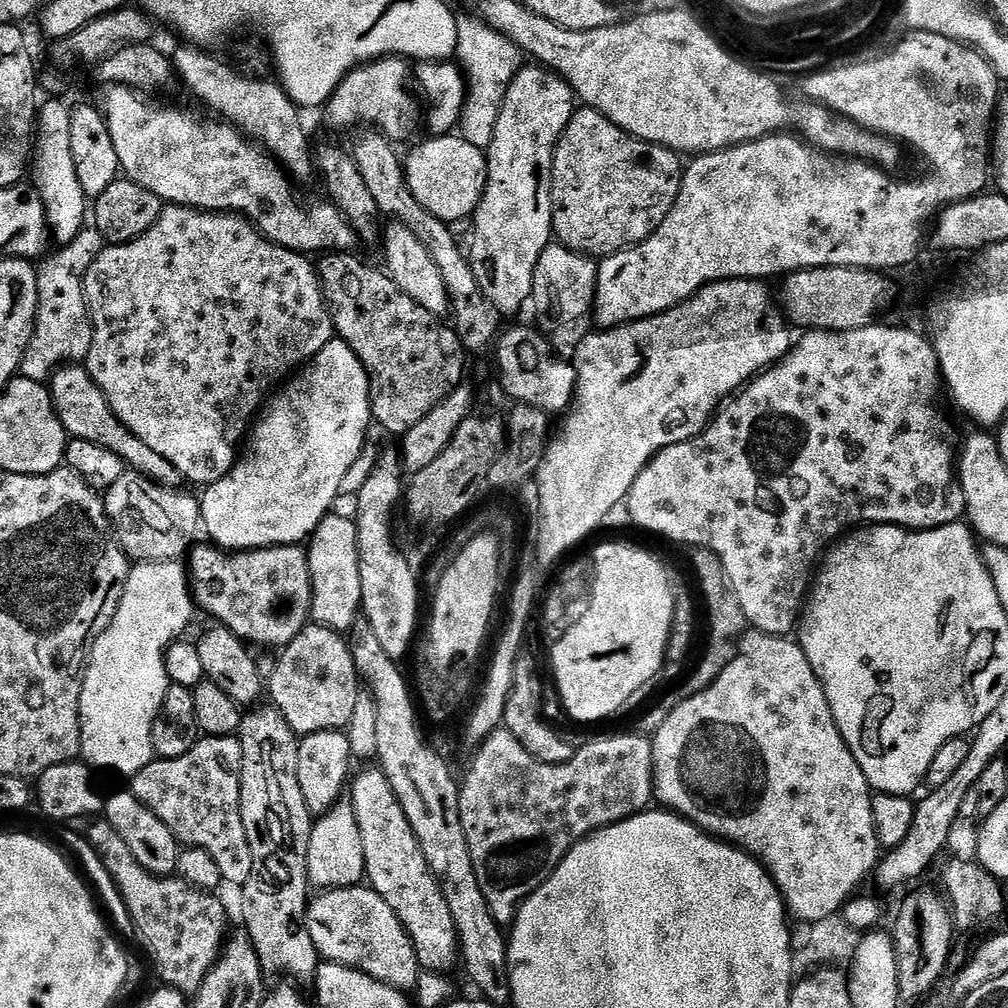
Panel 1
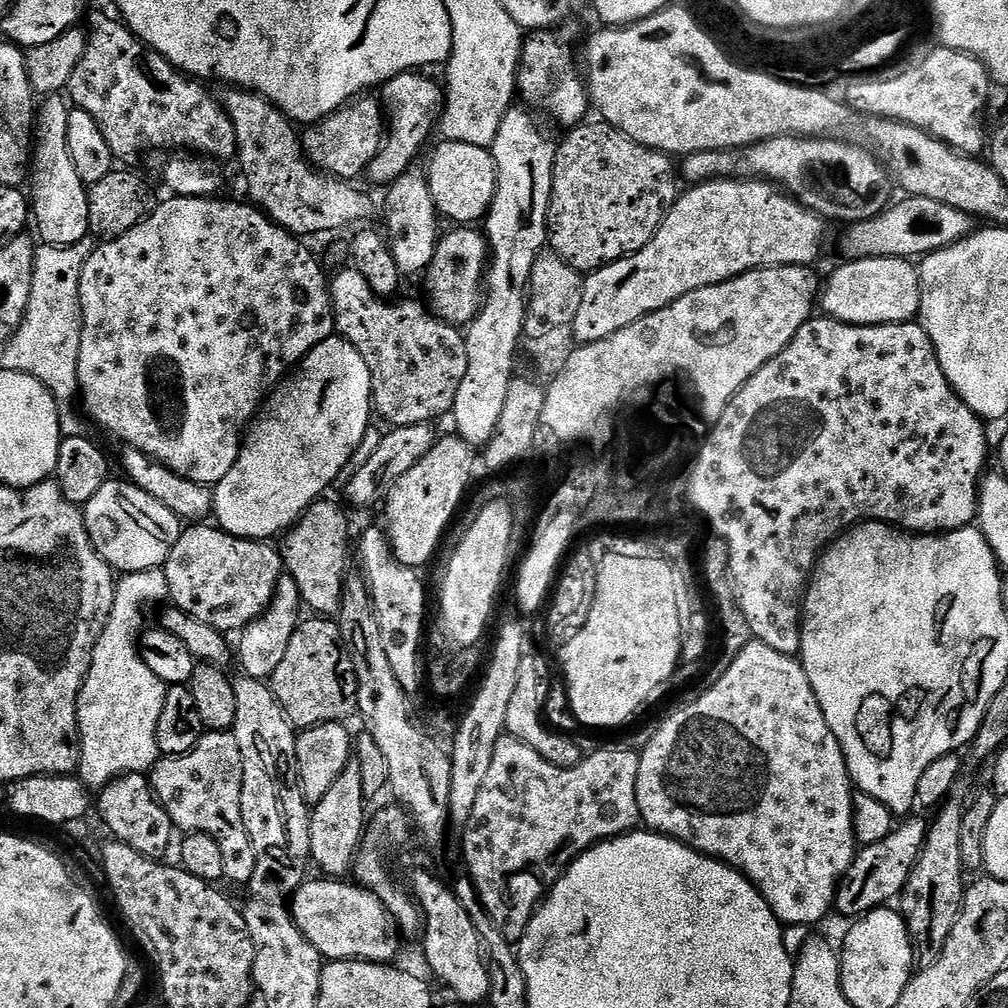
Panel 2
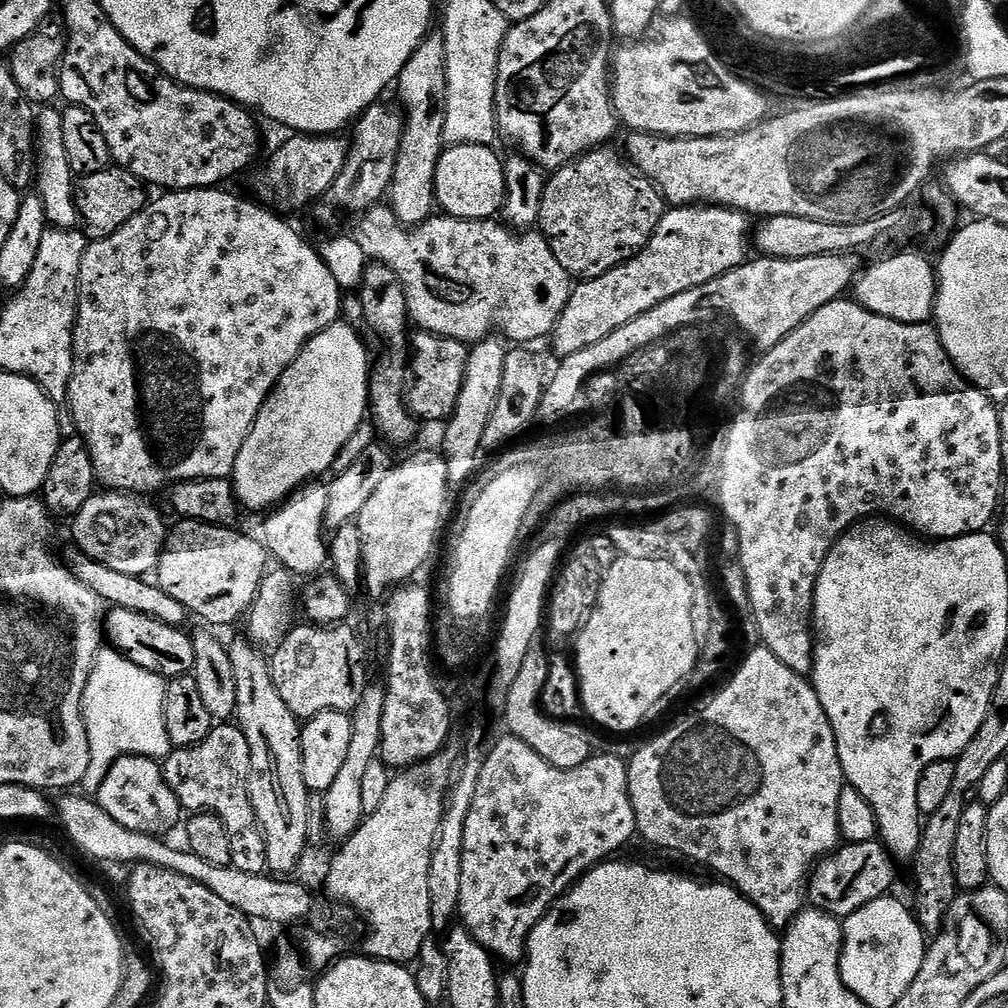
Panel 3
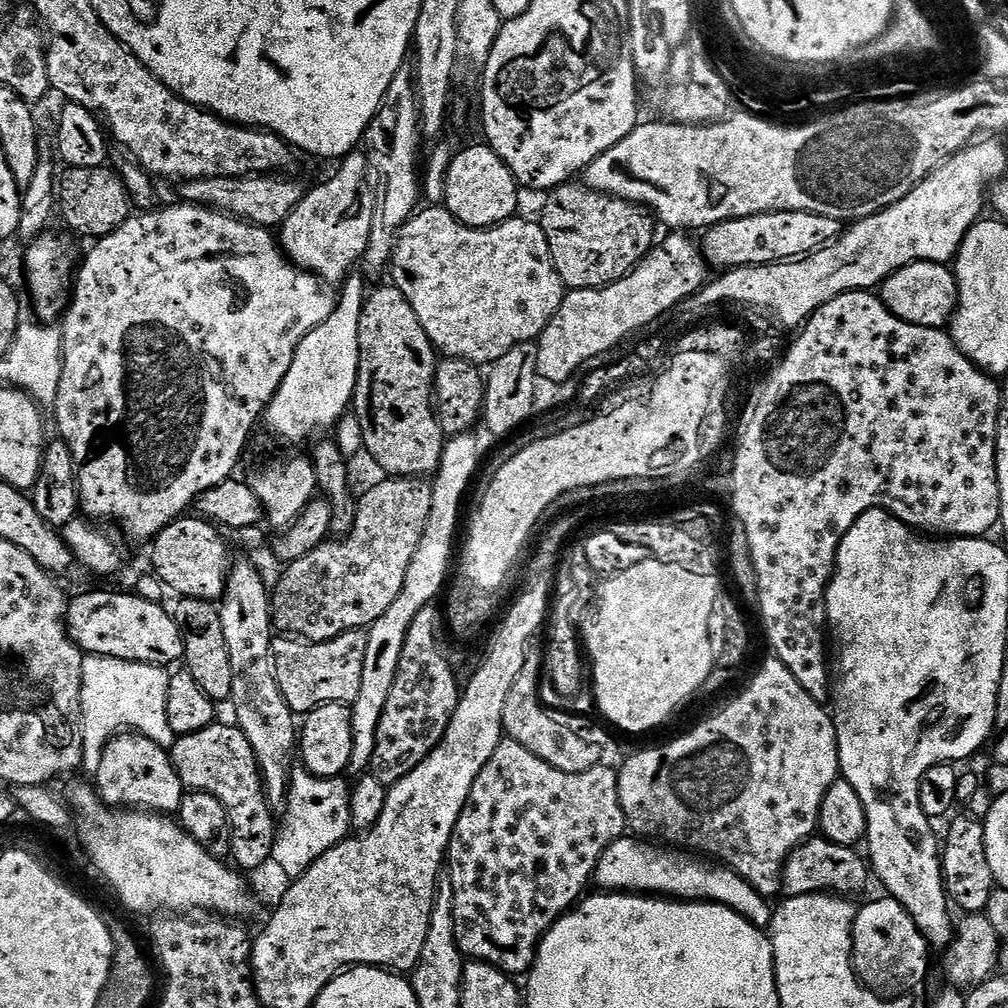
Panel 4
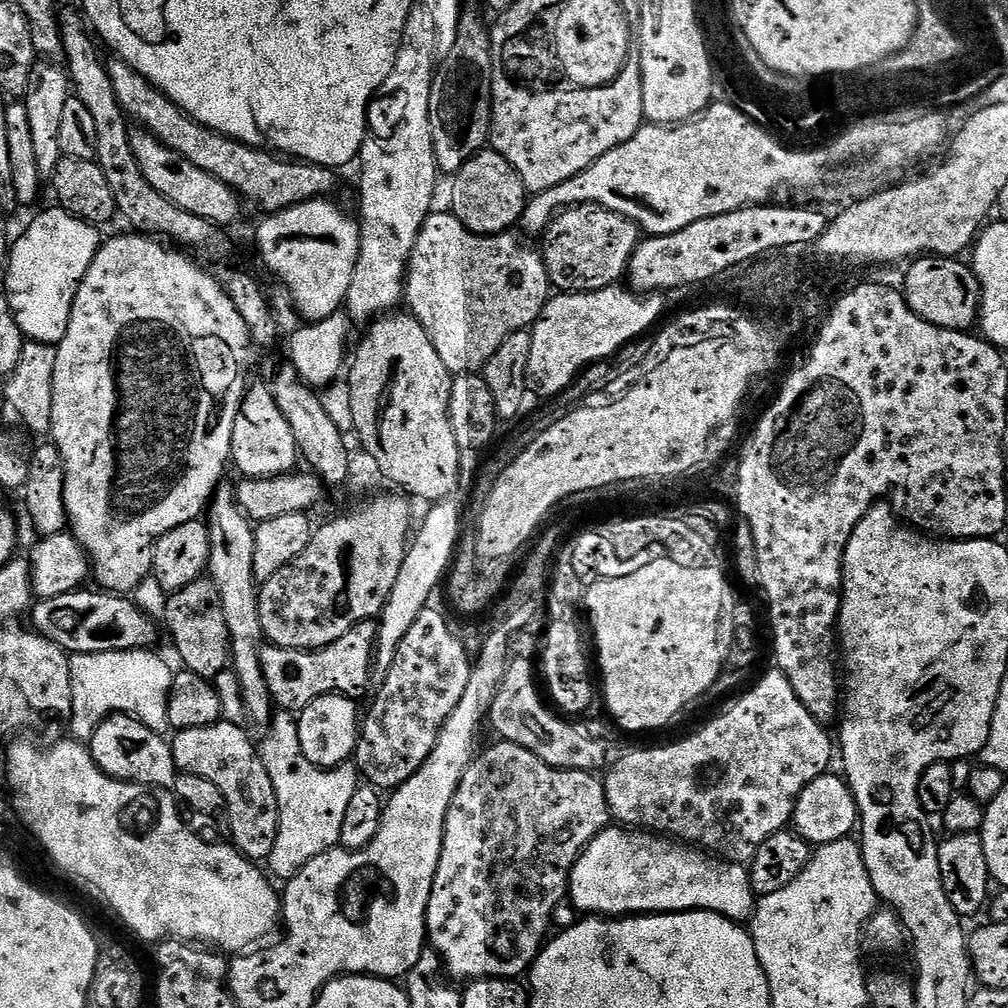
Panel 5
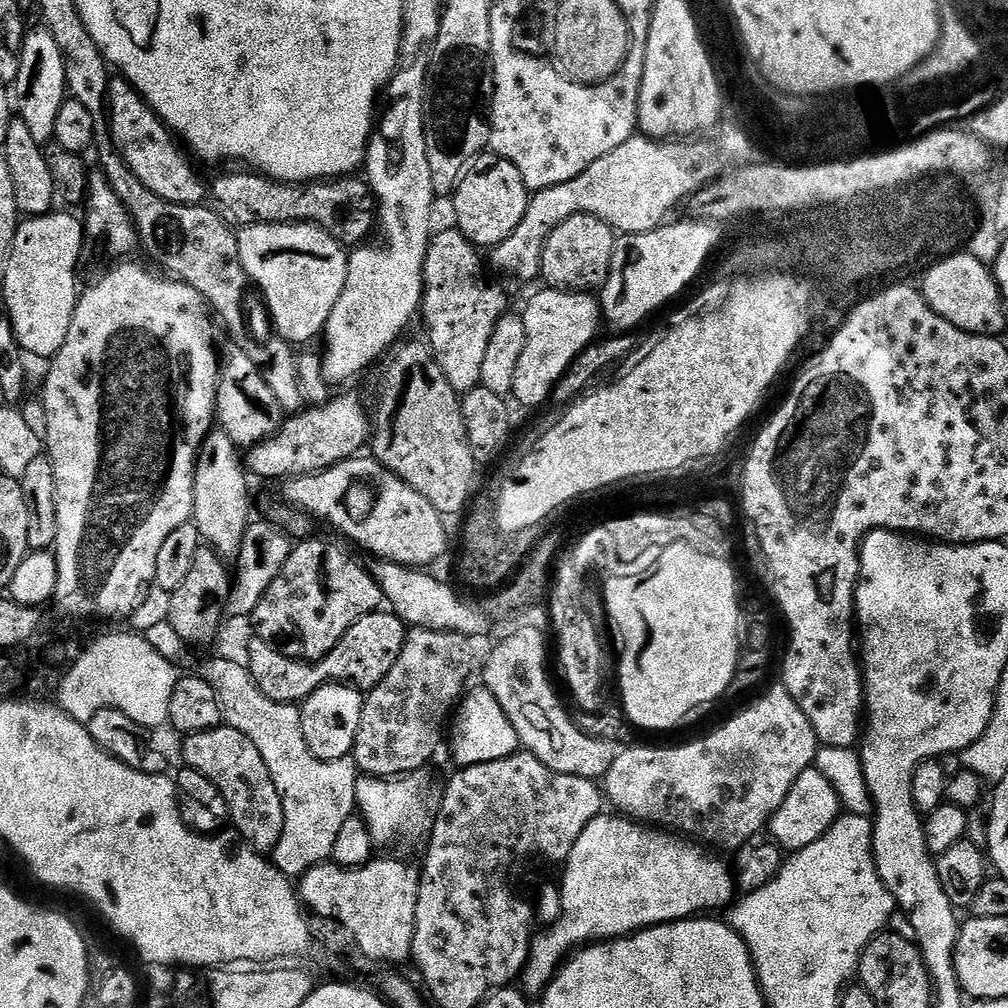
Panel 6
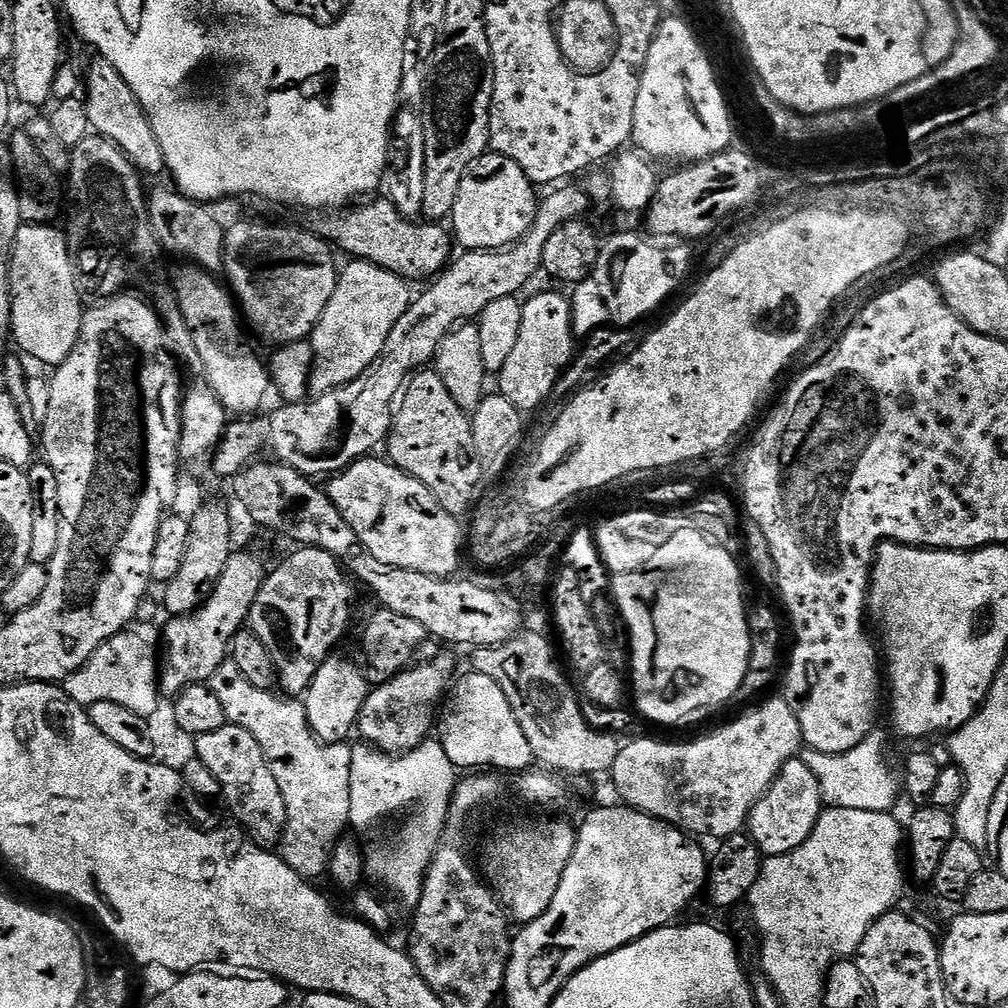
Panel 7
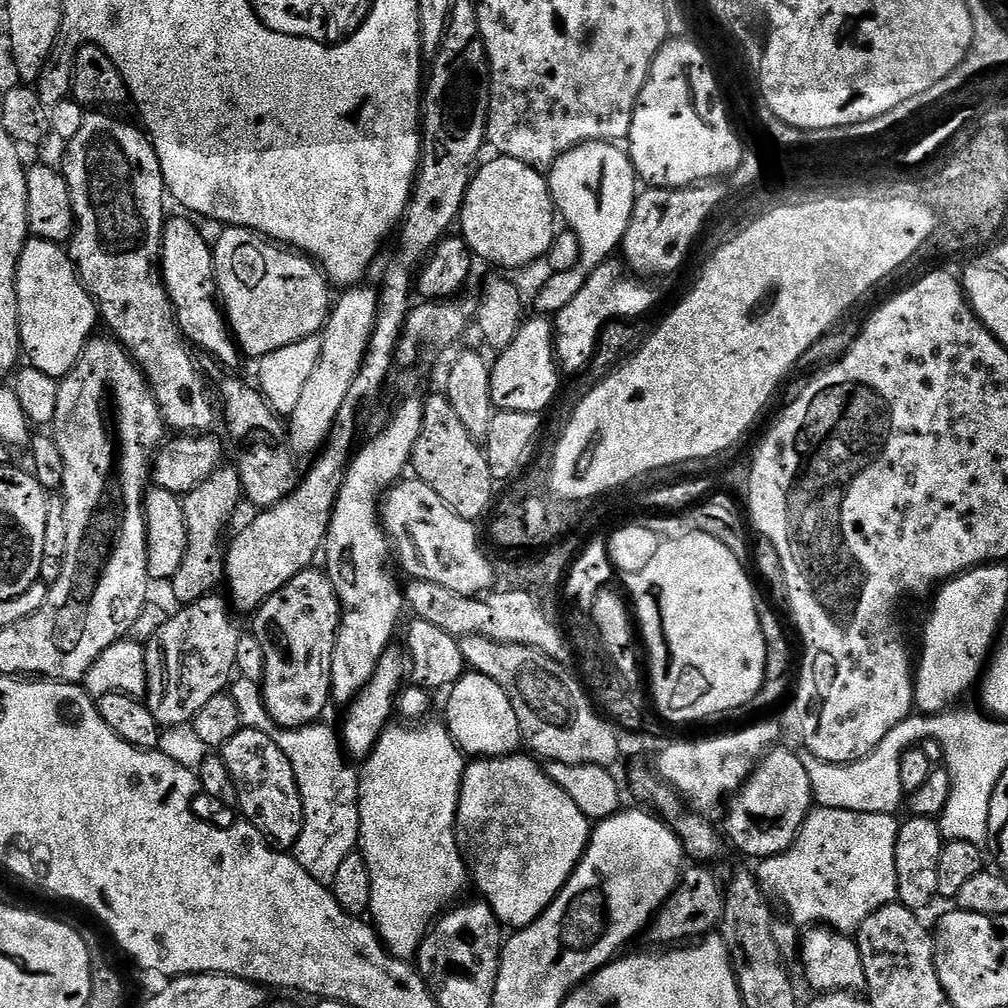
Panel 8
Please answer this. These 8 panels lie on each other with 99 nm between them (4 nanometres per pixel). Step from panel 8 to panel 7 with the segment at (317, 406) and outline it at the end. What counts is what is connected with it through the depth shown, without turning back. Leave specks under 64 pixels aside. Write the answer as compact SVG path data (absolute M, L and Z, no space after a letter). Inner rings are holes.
M353 259L339 269L334 294L310 337L314 357L310 381L313 393L345 388L371 368L382 354L390 332L412 305L414 292L408 288L411 288L409 281L365 260Z

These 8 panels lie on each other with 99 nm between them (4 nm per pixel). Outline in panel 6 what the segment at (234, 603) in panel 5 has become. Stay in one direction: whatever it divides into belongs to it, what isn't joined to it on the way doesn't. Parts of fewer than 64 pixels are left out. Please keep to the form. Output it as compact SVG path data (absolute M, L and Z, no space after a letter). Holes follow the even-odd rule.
M222 430L209 432L196 462L192 520L198 526L201 541L226 562L235 561L239 556L244 535L253 519L252 500L248 497L248 480L250 481L250 476L246 471L245 461L230 434Z

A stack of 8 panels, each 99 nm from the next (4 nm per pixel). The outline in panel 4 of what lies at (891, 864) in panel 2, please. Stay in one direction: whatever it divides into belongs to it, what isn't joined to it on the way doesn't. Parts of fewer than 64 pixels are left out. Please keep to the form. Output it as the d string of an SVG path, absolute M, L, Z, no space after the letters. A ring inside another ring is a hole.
M816 834L804 841L803 844L793 849L788 856L788 861L784 864L783 870L780 872L780 886L785 897L789 896L805 896L814 892L827 892L843 896L845 898L855 897L855 892L860 892L868 884L868 876L870 880L870 864L863 855L856 853L855 847L846 844L835 844L824 839L823 835Z

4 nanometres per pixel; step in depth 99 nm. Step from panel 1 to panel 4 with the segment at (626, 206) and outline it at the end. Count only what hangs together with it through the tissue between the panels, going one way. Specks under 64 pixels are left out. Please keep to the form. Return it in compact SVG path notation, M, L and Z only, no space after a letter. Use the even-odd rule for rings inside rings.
M580 182L553 188L545 200L548 201L538 223L546 234L546 242L550 242L550 254L565 289L604 288L613 284L631 272L654 247L658 224L643 204L596 192Z

